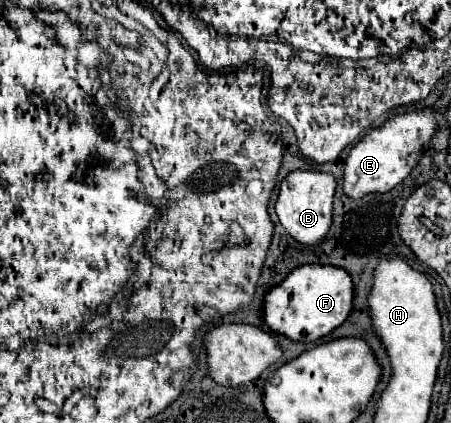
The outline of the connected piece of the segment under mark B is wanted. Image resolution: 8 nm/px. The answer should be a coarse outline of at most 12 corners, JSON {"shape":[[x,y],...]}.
{"shape":[[291,171],[275,203],[301,245],[331,227],[335,177]]}

